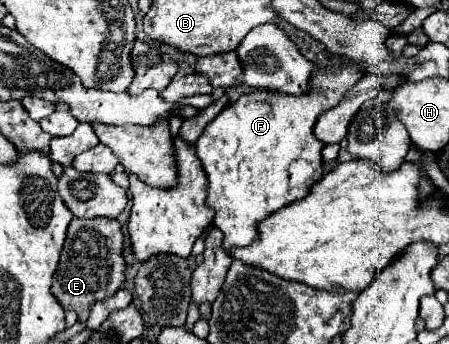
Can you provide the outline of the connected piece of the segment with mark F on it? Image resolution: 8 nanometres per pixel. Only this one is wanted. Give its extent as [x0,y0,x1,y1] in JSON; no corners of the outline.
[194,53,364,247]

